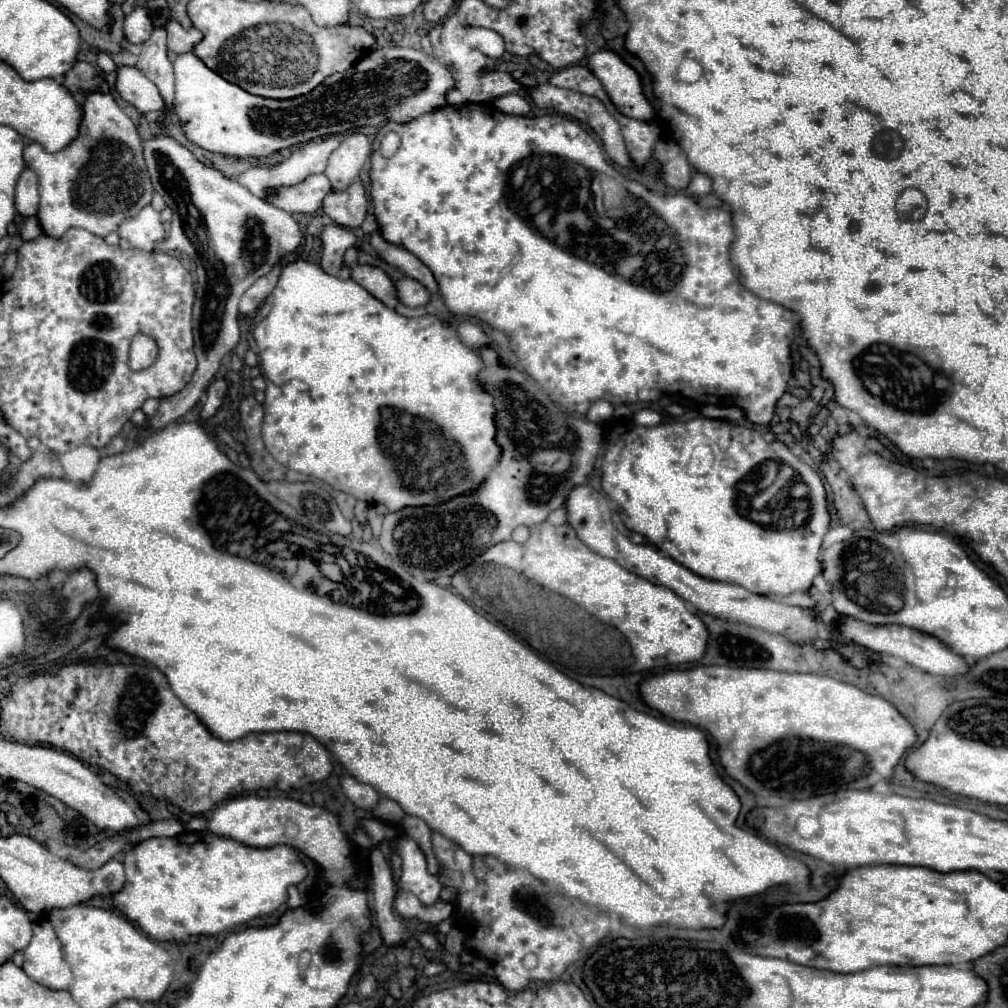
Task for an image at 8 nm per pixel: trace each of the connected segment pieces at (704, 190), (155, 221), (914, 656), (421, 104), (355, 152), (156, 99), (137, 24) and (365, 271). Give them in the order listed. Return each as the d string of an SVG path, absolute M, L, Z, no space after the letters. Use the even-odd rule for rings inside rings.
M696 172L692 176L688 188L686 188L686 194L690 194L690 196L706 196L706 194L710 194L710 186L712 186L710 178L706 174Z
M144 206L136 216L126 218L118 226L120 238L126 238L132 248L138 250L152 250L156 240L164 238L164 226L160 222L160 212L152 206Z
M838 614L834 620L834 628L840 632L840 636L852 640L854 644L868 648L872 652L880 652L886 656L894 656L900 660L906 660L908 664L922 668L930 674L940 674L940 676L952 676L952 674L964 674L964 670L968 670L970 662L958 654L952 654L946 646L942 646L936 638L932 638L930 634L912 630L908 626L900 626L900 624L886 624L886 626L876 626L876 624L868 624L862 622L858 618L852 616L842 616Z
M400 46L370 50L346 72L328 76L312 92L290 100L256 98L240 90L240 86L224 82L192 52L180 54L174 60L174 74L174 112L184 136L212 154L236 158L270 156L294 144L364 126L380 126L390 120L408 124L422 114L446 106L446 94L456 88L450 70L442 62L422 50Z
M364 134L346 136L342 144L332 152L324 172L332 184L332 192L342 192L350 184L354 184L368 156L370 156L370 140Z
M120 66L116 70L116 90L140 112L160 112L164 106L156 86L144 74L140 74L136 66Z
M144 8L132 10L124 20L124 36L130 44L142 44L150 38L154 30L154 22L150 18L150 12Z
M354 264L352 266L352 280L358 282L360 286L364 286L374 298L378 298L388 308L396 308L398 298L394 292L394 282L382 270L372 268L372 266Z

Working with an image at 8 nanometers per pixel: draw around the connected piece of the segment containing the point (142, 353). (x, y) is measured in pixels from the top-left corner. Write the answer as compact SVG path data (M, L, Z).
M136 334L130 344L130 358L128 366L132 370L144 370L152 366L152 362L158 358L158 344L154 338L146 334Z

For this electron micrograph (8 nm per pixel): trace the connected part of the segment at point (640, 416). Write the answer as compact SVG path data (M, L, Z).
M644 408L644 410L634 414L634 422L642 424L642 426L656 426L662 422L662 414L652 410L652 408Z

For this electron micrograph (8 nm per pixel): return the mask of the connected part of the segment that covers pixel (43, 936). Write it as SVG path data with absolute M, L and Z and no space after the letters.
M48 920L34 924L34 936L24 950L22 970L40 986L50 990L68 990L72 970L62 954L62 944Z

